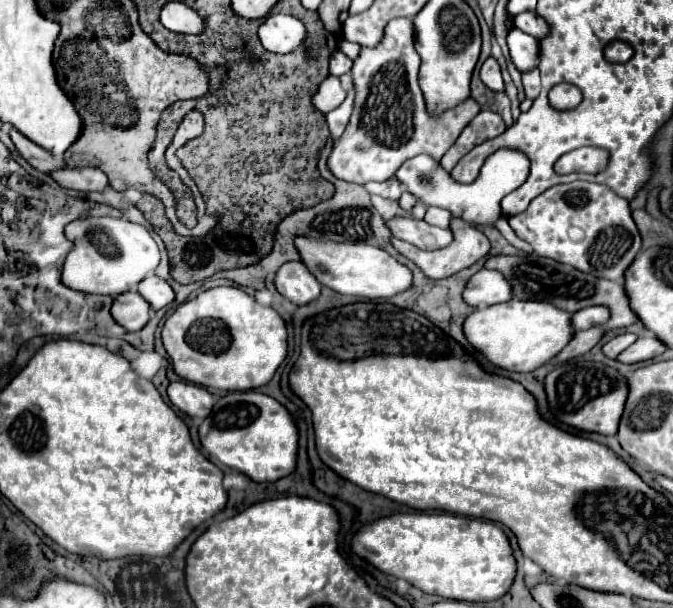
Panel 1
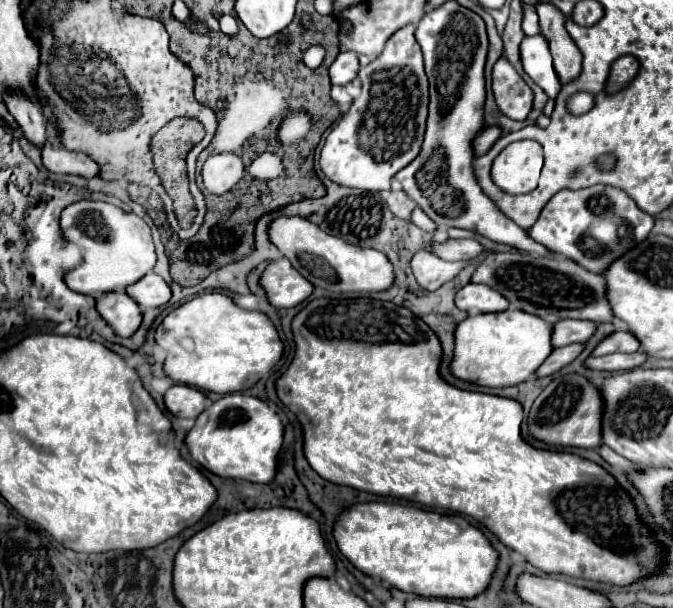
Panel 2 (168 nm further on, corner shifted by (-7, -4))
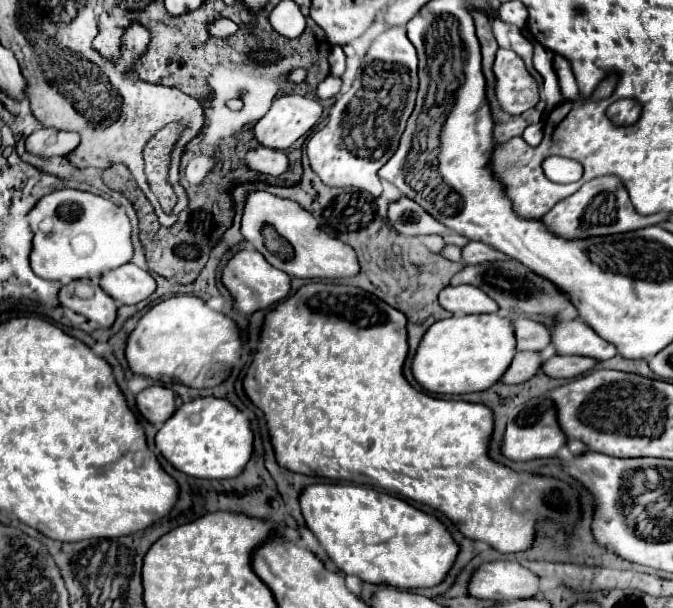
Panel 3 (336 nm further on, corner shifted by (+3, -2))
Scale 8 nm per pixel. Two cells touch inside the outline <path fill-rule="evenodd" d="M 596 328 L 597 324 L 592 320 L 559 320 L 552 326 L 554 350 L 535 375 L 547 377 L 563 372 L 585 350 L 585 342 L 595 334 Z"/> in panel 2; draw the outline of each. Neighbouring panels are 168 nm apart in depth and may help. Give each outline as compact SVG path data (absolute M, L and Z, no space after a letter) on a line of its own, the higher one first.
M565 319L552 326L552 346L559 348L573 343L585 343L595 334L597 324L592 320Z
M573 343L568 346L554 348L545 359L541 367L536 370L537 377L547 377L563 372L581 352L585 350L585 343Z

